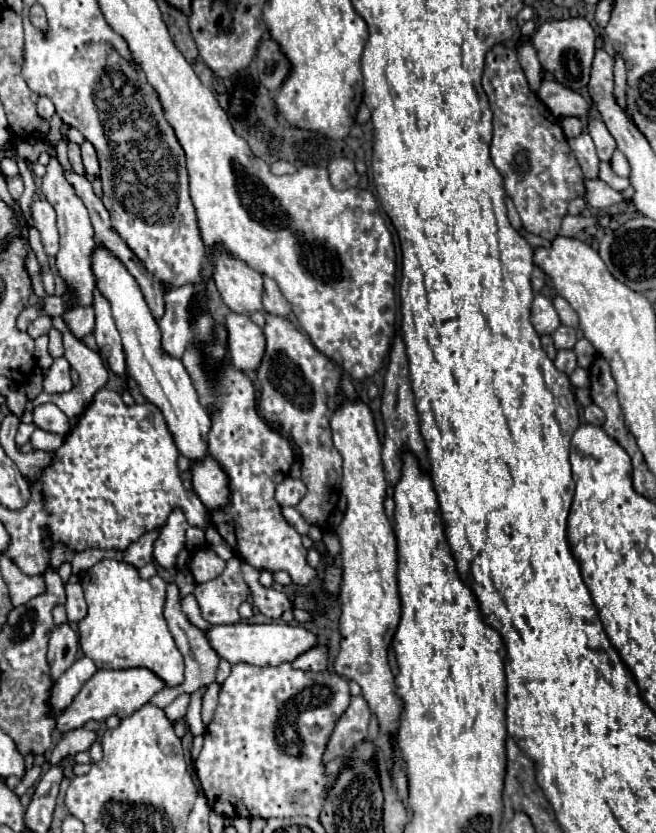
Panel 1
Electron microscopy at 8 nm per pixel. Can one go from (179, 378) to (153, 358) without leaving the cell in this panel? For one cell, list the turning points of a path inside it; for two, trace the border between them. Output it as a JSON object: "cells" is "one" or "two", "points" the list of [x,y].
{"cells":"one","points":[[174,367]]}

